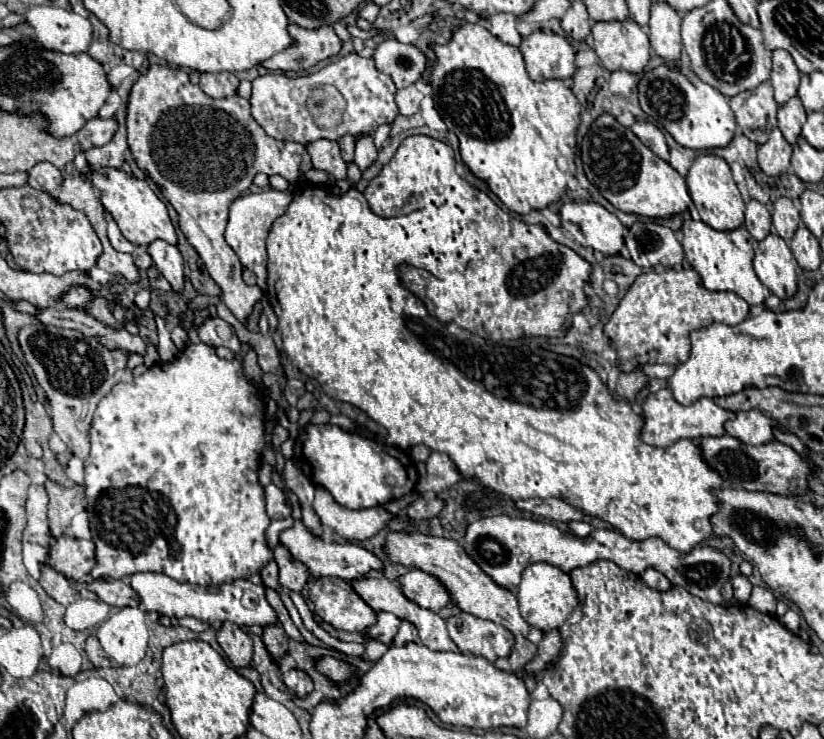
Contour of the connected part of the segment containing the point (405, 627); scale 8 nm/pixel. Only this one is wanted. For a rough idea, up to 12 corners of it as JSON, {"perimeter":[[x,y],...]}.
{"perimeter":[[401,622],[395,646],[419,642],[413,624]]}

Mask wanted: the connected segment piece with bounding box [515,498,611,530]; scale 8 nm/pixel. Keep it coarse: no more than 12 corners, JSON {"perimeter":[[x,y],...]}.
{"perimeter":[[527,498],[515,504],[521,510],[557,520],[583,520],[595,528],[611,528],[599,518],[561,498]]}

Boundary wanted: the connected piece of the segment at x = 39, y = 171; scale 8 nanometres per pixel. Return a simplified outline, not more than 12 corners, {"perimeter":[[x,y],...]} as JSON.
{"perimeter":[[39,162],[27,172],[27,184],[53,192],[61,184],[61,170]]}

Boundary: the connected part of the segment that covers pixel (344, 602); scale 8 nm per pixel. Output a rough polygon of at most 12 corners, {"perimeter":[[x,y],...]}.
{"perimeter":[[345,580],[309,584],[315,612],[335,630],[377,618]]}

